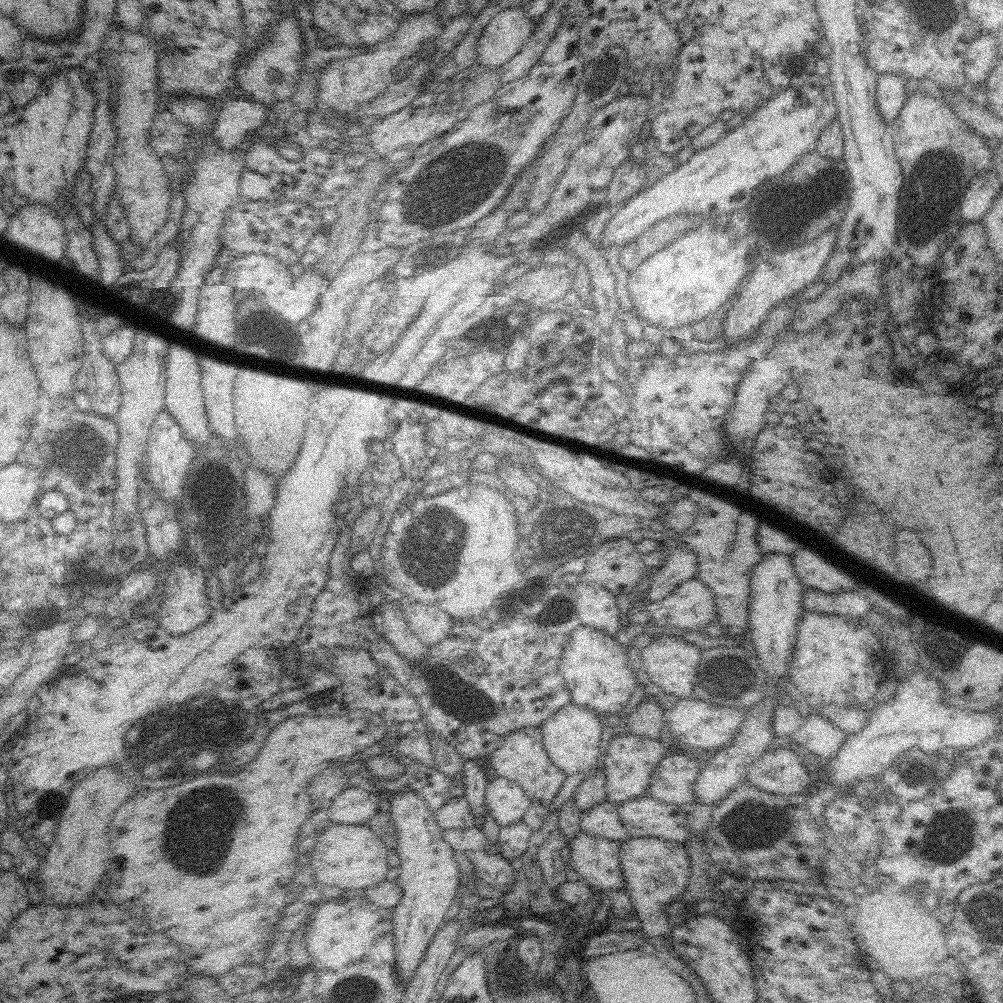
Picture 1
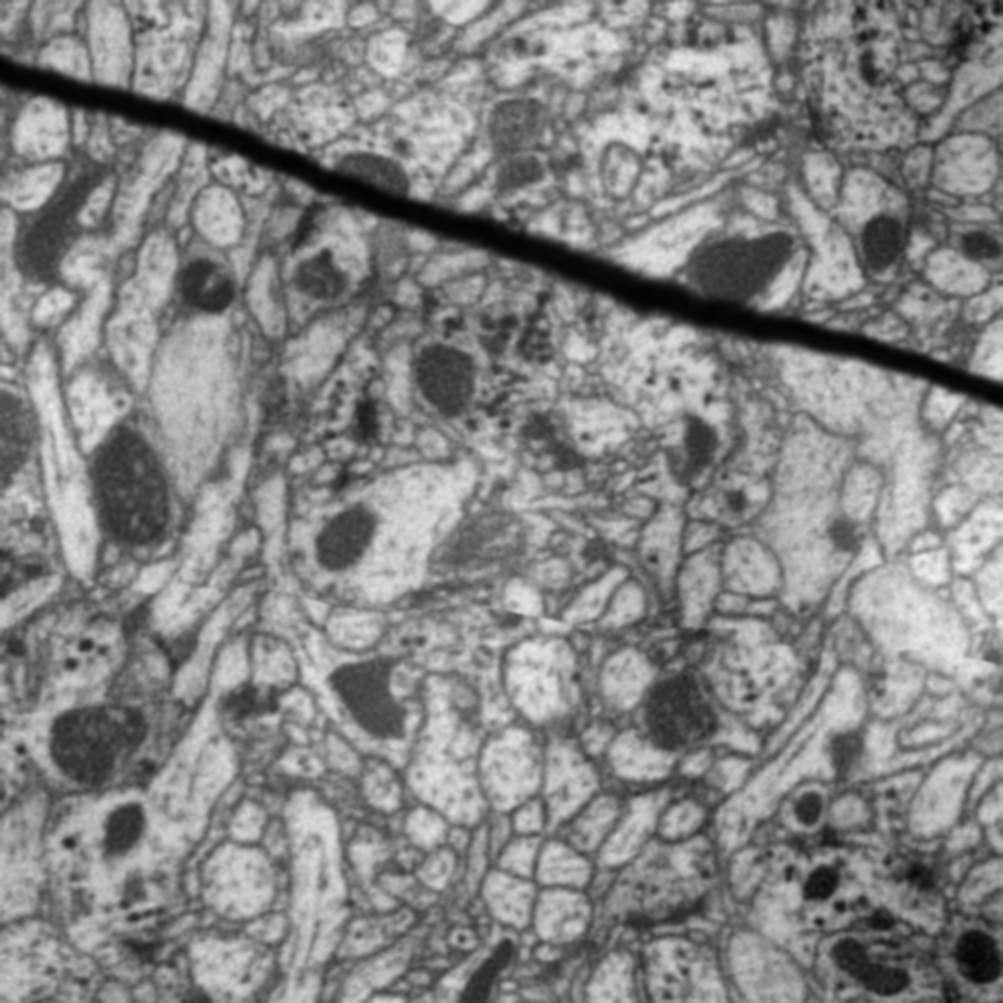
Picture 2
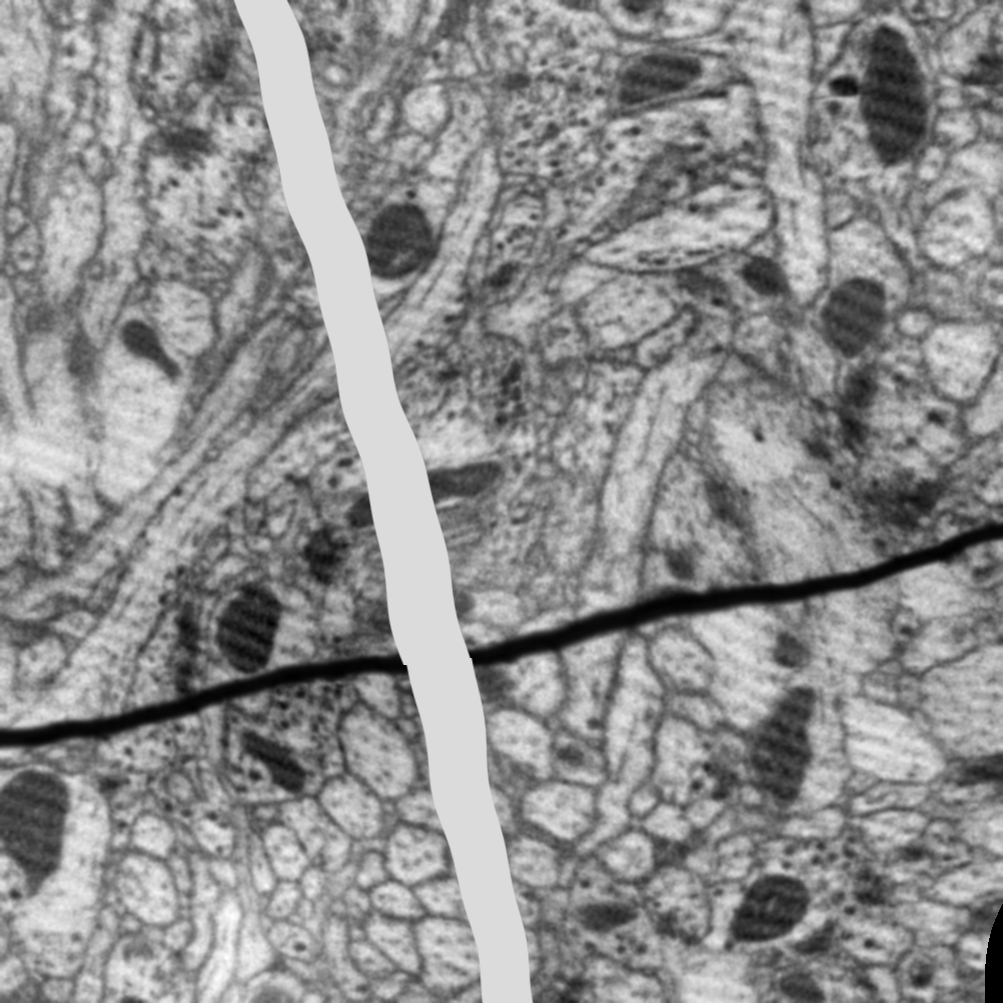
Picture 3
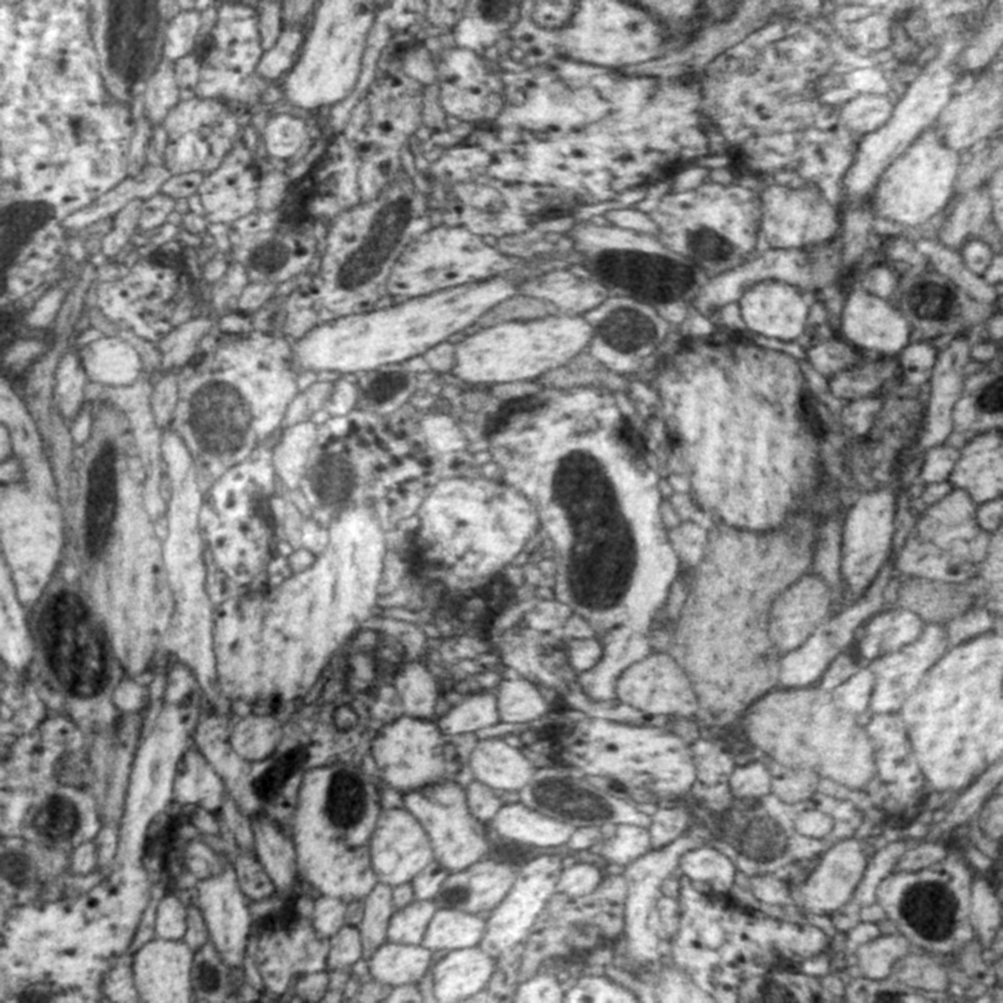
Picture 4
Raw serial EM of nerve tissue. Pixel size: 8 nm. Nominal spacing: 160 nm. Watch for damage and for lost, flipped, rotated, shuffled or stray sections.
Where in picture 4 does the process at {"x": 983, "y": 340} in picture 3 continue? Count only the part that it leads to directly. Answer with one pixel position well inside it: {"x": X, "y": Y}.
{"x": 866, "y": 321}

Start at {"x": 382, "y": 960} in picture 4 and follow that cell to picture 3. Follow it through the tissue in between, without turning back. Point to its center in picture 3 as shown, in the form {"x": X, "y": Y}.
{"x": 394, "y": 936}

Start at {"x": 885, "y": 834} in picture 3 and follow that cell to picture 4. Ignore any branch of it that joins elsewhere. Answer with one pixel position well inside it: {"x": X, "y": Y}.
{"x": 841, "y": 868}

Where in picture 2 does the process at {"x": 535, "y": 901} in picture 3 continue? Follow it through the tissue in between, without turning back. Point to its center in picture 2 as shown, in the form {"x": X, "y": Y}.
{"x": 555, "y": 864}

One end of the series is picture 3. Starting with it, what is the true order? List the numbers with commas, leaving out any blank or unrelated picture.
3, 1, 2, 4

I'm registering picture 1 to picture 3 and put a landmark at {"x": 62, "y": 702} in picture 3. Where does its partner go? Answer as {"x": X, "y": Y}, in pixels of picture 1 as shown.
{"x": 217, "y": 664}

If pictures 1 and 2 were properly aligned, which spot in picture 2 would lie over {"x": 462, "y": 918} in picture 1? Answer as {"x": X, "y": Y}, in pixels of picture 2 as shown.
{"x": 360, "y": 964}

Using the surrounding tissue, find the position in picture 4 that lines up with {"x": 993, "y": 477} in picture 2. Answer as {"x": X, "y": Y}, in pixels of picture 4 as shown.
{"x": 930, "y": 598}

